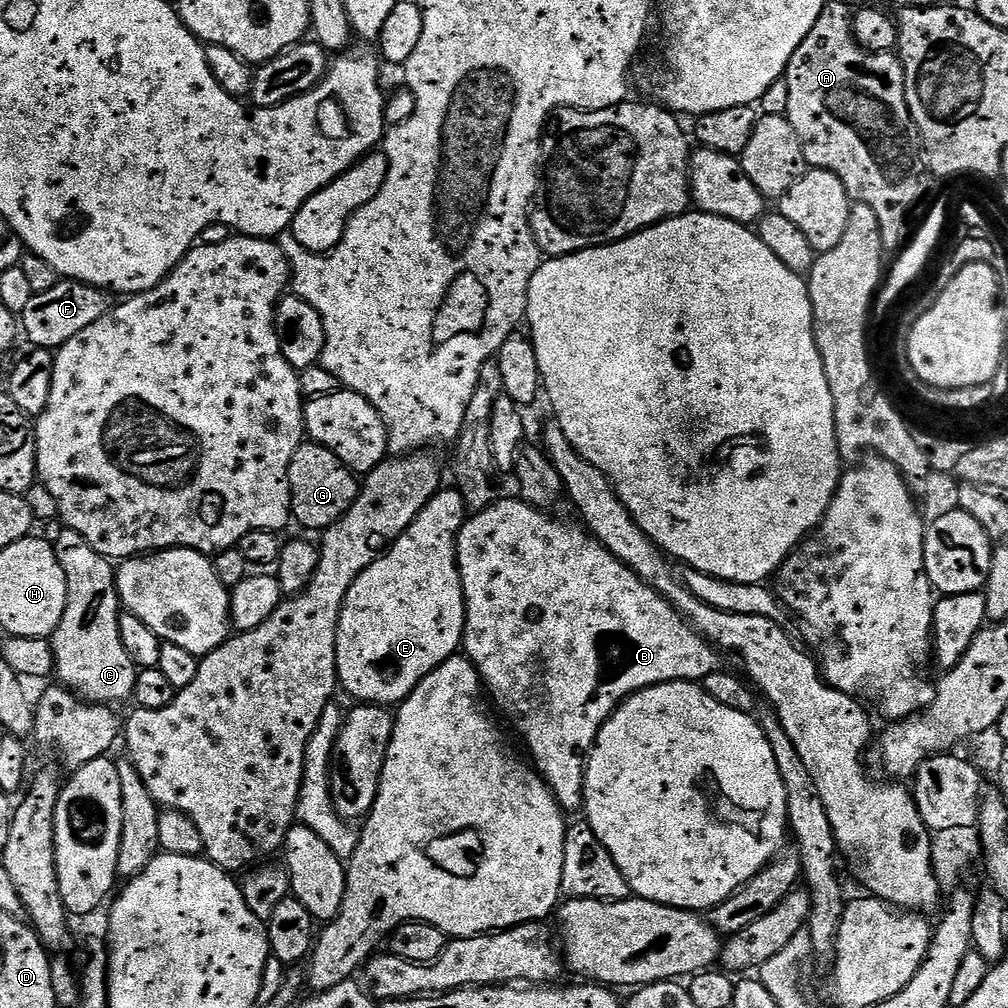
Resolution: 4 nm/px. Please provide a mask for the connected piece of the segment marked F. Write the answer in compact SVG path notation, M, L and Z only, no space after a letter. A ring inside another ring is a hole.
M62 278L54 287L45 292L37 292L30 298L26 310L22 314L22 332L28 336L32 348L46 348L55 350L60 348L74 334L86 330L93 322L98 322L107 314L110 307L109 293L103 288L96 288L93 284L83 284L80 280Z

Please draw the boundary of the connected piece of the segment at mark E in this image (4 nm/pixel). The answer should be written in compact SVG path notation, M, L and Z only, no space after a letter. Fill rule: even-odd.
M449 486L447 488L445 487L433 494L430 502L426 502L426 506L418 514L416 521L392 543L392 547L388 551L381 554L366 570L362 570L362 574L358 574L354 586L350 586L350 594L346 594L346 602L342 606L342 614L338 622L336 675L339 687L343 691L345 688L353 696L353 701L385 706L399 705L437 666L446 662L451 656L457 655L458 649L461 647L464 639L464 591L462 590L462 578L458 570L458 562L456 561L456 539L466 519L466 511L464 512L466 501L464 495L455 487Z

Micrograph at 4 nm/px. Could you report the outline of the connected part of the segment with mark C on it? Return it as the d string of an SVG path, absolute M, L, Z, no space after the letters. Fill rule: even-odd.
M61 527L61 532L54 539L54 547L58 554L58 562L62 566L62 574L66 574L68 587L68 601L66 610L62 614L62 622L58 622L55 632L50 639L54 658L56 659L55 679L63 687L72 689L77 696L94 704L119 705L119 700L124 700L133 695L138 669L130 654L126 654L126 646L122 646L122 634L118 634L118 622L122 605L120 595L116 589L116 568L108 557L98 554L82 534L73 528Z

